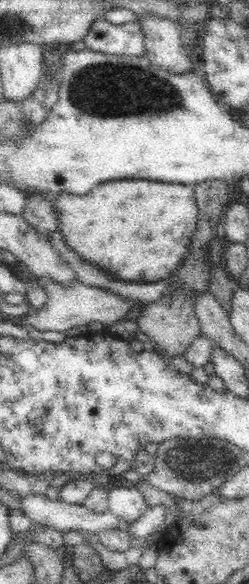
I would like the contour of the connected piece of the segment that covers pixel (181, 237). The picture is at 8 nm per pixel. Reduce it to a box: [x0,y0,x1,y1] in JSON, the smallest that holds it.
[56,180,199,283]

